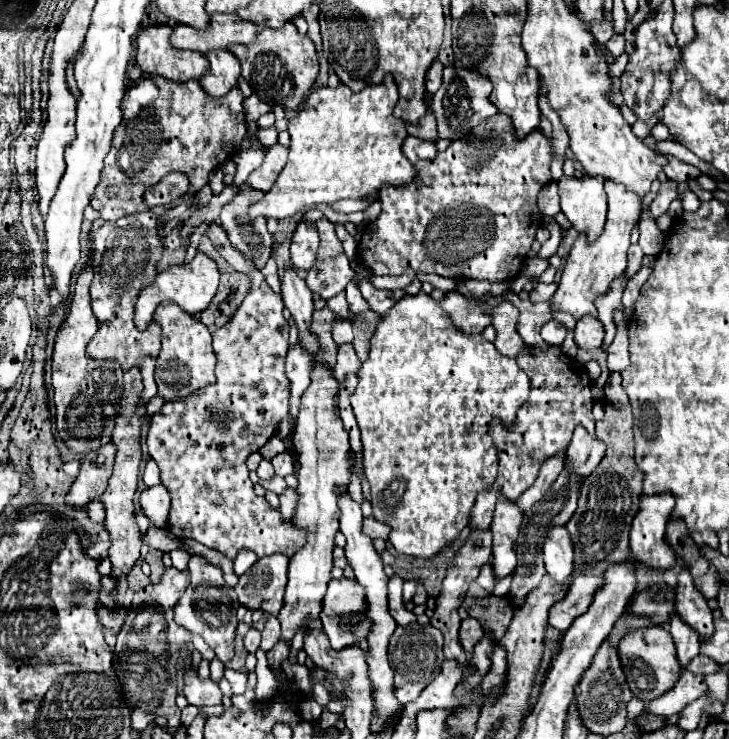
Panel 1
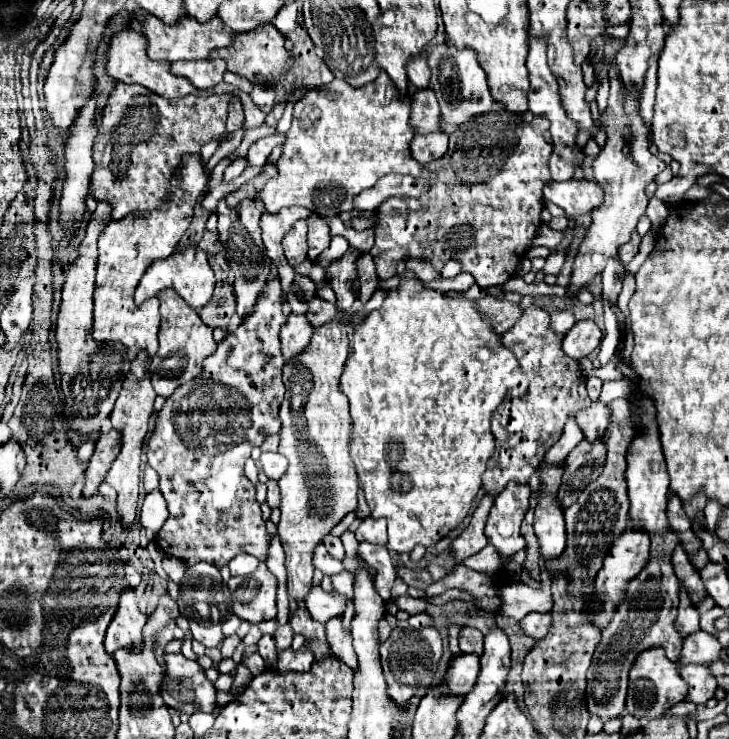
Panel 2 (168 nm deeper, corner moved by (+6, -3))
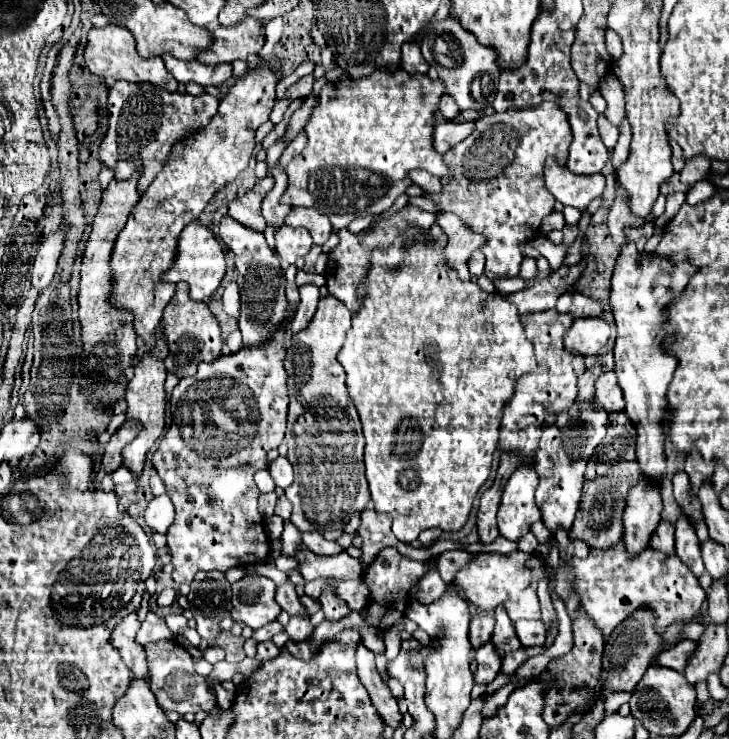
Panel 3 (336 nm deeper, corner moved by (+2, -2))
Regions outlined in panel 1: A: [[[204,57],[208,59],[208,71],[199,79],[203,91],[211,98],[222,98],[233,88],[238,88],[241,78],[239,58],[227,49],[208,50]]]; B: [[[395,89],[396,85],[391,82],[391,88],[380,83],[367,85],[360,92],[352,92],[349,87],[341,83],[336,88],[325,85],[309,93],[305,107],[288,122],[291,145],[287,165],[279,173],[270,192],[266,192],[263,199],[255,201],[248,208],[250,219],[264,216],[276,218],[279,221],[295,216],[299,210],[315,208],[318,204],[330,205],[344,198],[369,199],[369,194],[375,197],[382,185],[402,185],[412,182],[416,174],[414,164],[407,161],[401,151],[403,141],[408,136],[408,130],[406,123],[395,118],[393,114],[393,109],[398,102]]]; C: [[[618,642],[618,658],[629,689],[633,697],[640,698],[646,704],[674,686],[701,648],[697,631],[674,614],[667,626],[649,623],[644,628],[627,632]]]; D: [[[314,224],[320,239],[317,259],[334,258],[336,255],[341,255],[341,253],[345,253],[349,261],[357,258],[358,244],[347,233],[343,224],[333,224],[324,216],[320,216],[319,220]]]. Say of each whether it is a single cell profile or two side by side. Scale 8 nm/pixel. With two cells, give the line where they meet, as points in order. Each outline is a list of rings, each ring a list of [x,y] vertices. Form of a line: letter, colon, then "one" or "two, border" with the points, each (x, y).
A: one
B: one
C: two, border (667, 626), (674, 643), (676, 659), (681, 671)
D: two, border (335, 224), (335, 233), (344, 252)

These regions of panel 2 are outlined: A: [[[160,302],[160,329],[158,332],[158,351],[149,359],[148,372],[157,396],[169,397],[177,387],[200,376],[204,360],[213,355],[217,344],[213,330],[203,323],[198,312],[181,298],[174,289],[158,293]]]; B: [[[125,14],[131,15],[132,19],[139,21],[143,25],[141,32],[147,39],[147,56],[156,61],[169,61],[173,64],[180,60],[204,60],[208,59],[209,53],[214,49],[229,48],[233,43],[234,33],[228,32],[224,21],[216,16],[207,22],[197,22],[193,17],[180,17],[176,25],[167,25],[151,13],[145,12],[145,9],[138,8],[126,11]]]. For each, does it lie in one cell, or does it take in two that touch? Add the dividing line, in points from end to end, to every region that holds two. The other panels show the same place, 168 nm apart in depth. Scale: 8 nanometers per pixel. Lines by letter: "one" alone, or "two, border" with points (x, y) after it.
A: one
B: one

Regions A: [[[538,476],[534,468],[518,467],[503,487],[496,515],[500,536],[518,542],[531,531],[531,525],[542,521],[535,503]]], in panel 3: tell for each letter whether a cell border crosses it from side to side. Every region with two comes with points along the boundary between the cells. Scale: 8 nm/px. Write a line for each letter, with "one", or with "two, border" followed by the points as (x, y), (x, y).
A: one

